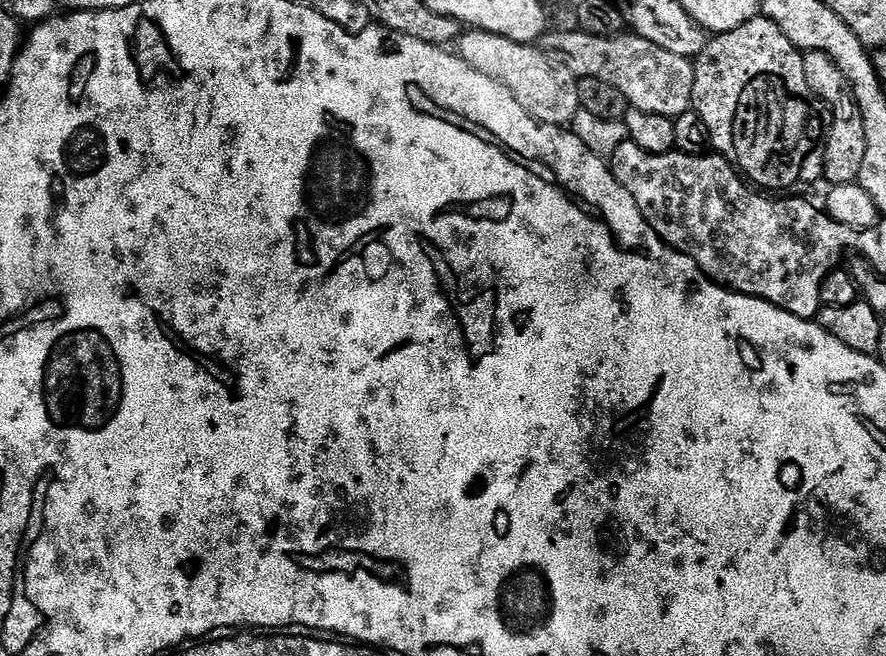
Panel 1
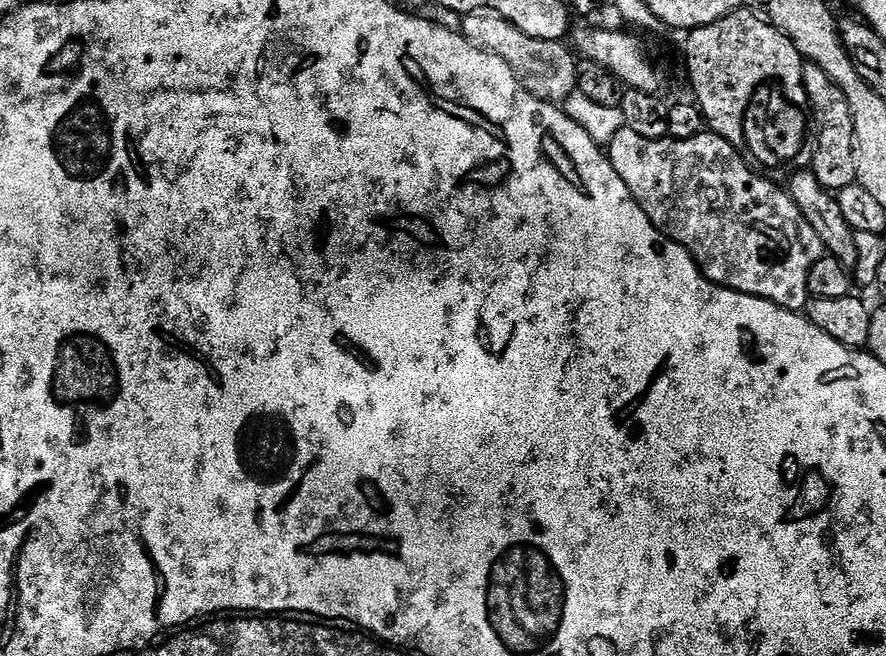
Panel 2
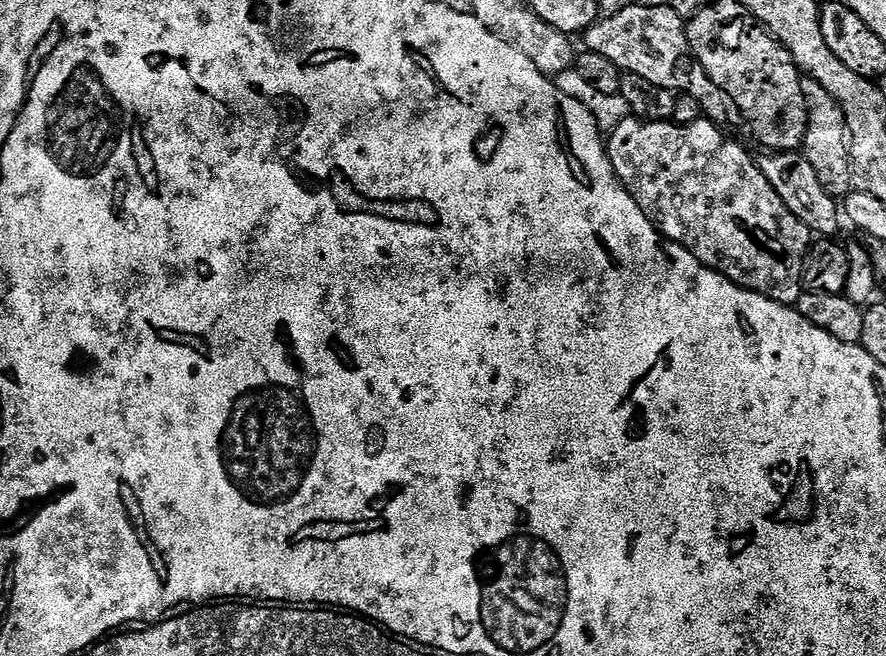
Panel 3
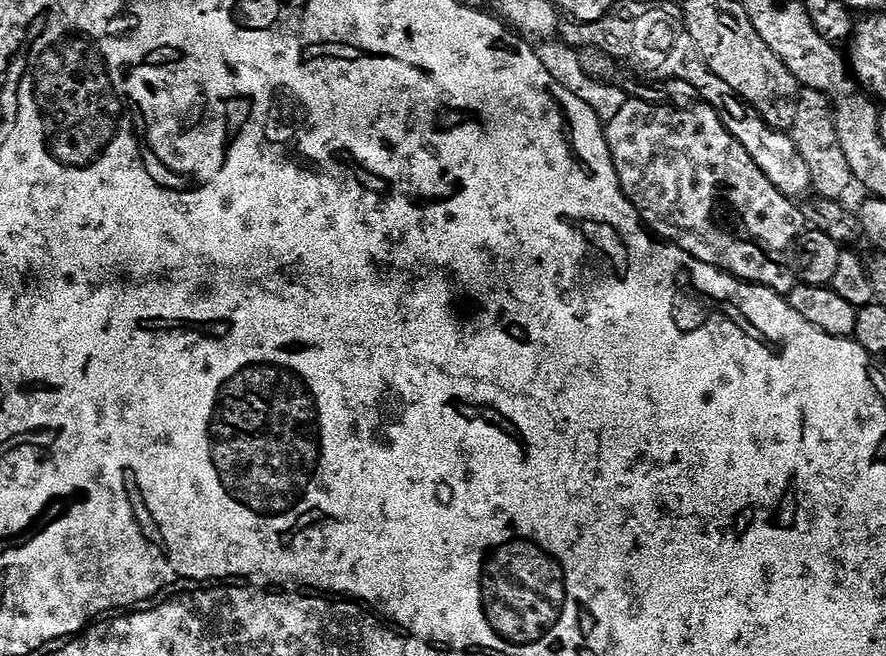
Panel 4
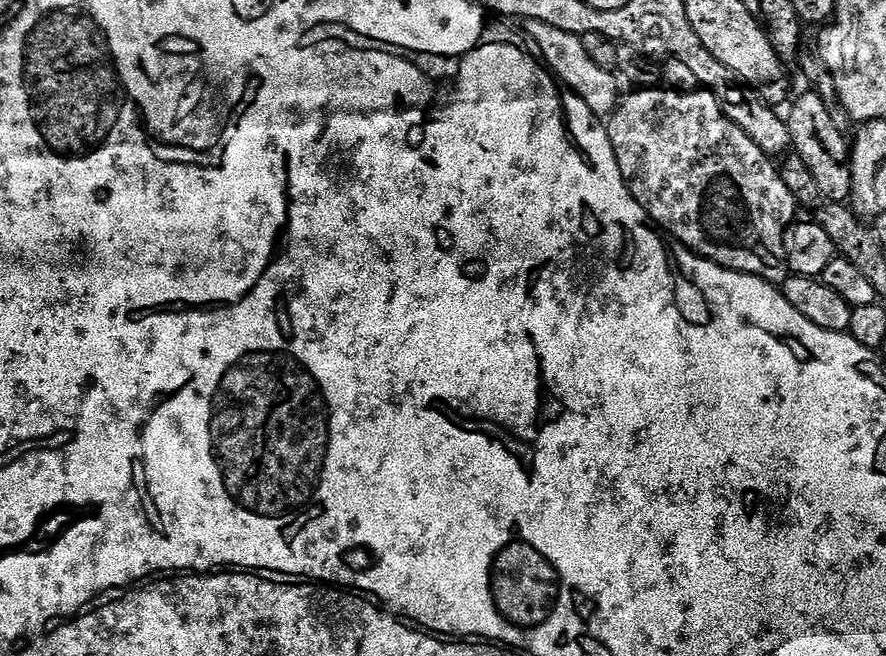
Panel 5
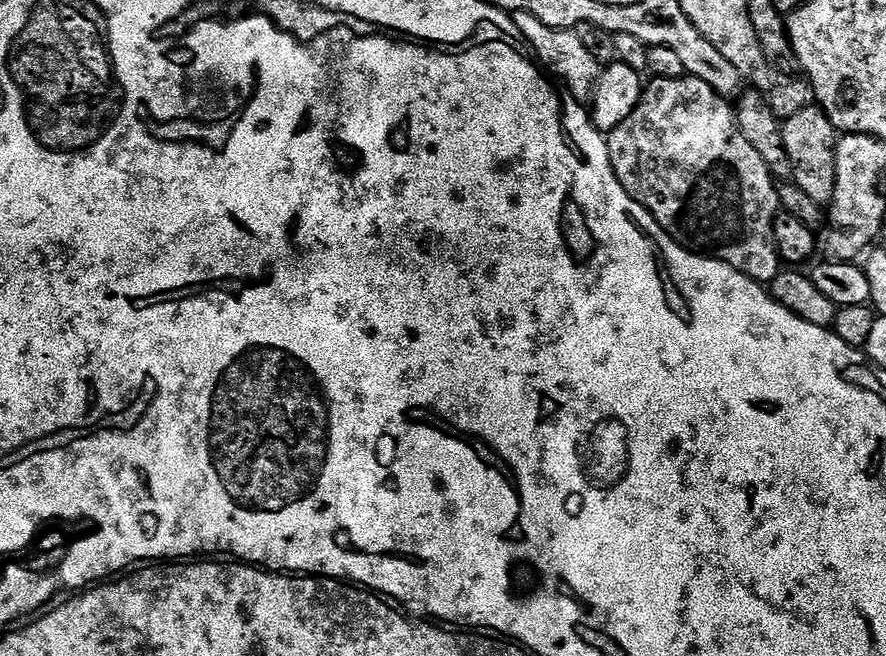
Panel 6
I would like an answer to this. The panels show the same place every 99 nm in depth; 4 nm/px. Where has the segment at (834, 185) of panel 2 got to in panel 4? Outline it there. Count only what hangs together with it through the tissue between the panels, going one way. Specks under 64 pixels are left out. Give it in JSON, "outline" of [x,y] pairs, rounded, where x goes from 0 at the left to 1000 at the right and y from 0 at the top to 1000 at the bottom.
{"outline":[[[906,136],[903,142],[903,154],[898,159],[898,172],[896,174],[896,192],[892,198],[892,206],[896,223],[901,223],[901,235],[905,235],[905,242],[910,245],[910,255],[914,258],[914,271],[916,273],[916,293],[922,300],[931,305],[947,306],[953,302],[957,293],[957,285],[963,285],[964,276],[959,247],[955,247],[955,235],[950,235],[950,216],[946,216],[946,198],[939,178],[939,160],[923,137]]]}

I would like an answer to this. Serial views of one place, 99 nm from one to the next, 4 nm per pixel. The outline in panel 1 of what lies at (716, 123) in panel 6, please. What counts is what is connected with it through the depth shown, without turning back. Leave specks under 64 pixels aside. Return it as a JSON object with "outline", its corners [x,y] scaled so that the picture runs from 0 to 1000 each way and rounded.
{"outline":[[[708,213],[707,216],[702,216],[702,223],[698,223],[698,229],[693,229],[693,235],[688,239],[688,255],[695,276],[713,297],[716,308],[720,314],[720,320],[725,320],[725,332],[729,332],[731,343],[734,343],[757,378],[779,392],[792,412],[795,421],[798,421],[800,427],[805,427],[805,430],[812,433],[815,439],[825,439],[828,445],[836,445],[839,451],[850,451],[857,457],[869,460],[874,466],[878,466],[883,473],[896,479],[903,488],[920,489],[922,483],[924,483],[928,468],[926,462],[928,430],[938,415],[945,413],[945,410],[949,407],[955,386],[958,381],[965,381],[968,375],[968,352],[950,345],[946,338],[941,338],[936,332],[933,322],[926,319],[924,323],[912,305],[872,302],[870,297],[845,284],[837,273],[836,264],[832,261],[828,252],[812,235],[780,238],[773,232],[764,232],[762,229],[753,232],[752,235],[734,235],[733,232],[727,232],[725,223],[720,223],[714,213]]]}

